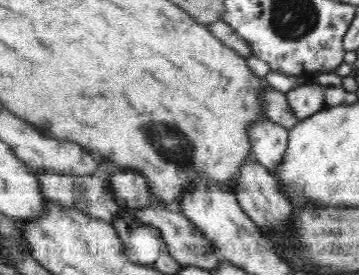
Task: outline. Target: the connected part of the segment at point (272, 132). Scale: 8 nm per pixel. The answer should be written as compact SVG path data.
M260 118L254 120L246 132L249 143L252 144L251 155L272 174L272 170L277 162L282 160L286 146L289 144L289 130L267 118Z

